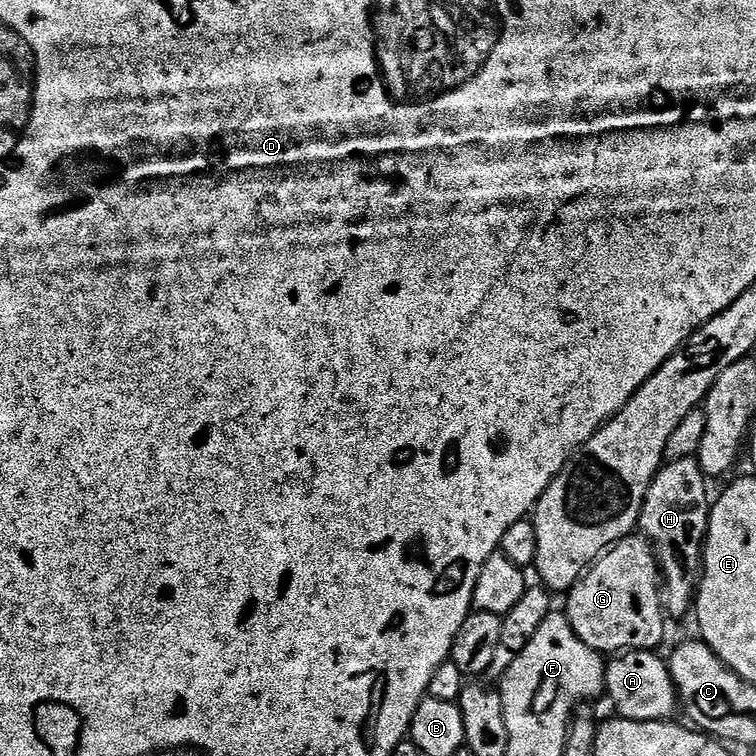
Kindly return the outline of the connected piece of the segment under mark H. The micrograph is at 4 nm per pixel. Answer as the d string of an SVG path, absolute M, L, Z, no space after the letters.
M699 459L673 460L665 463L652 479L640 511L639 531L647 536L660 564L664 610L669 617L693 611L704 559L704 537L708 535L709 477L704 475Z

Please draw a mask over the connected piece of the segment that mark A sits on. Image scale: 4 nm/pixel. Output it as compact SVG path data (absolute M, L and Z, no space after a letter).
M652 650L643 652L625 651L615 658L609 659L604 673L607 699L612 699L612 704L617 708L619 715L626 720L672 720L678 712L678 697L676 687L672 681L672 669L664 660Z

